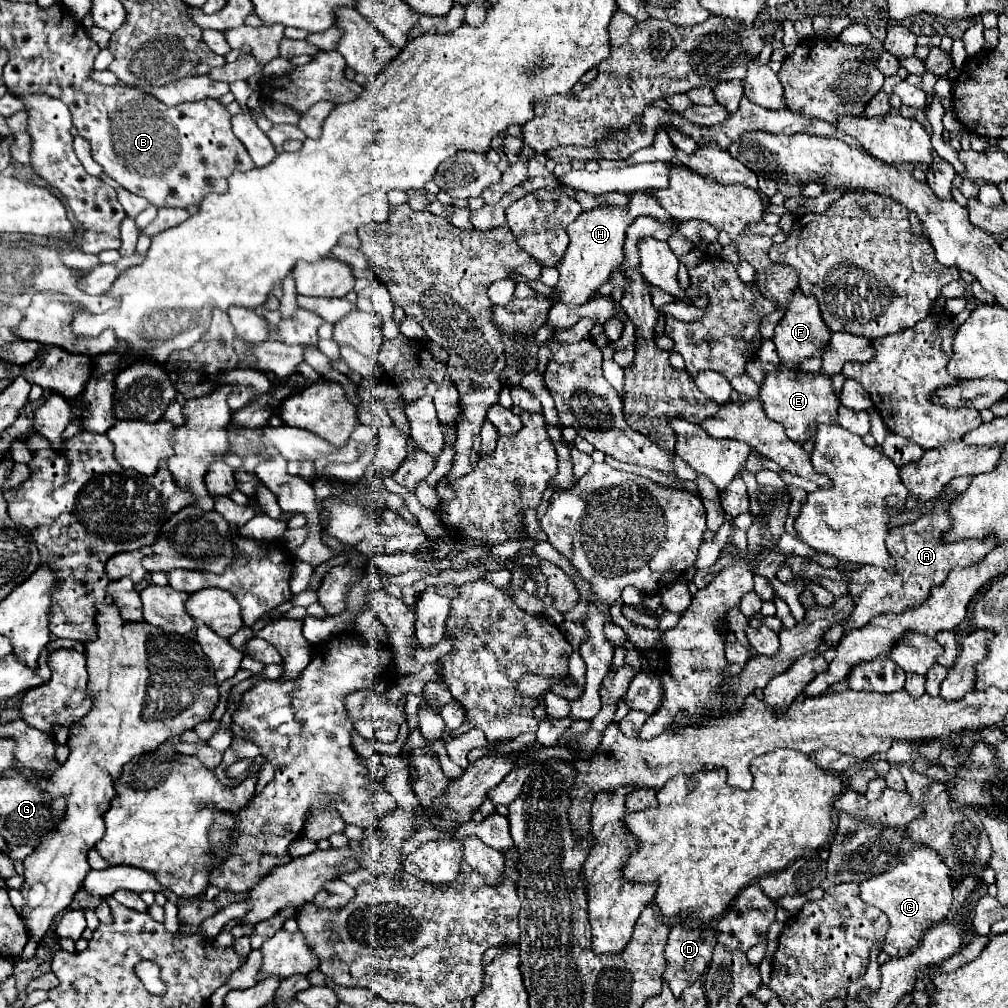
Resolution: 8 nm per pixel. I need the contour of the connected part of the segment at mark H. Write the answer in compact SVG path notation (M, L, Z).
M650 191L648 193L632 193L626 207L604 205L604 207L598 207L592 211L582 211L578 215L578 219L568 229L570 245L558 265L560 281L556 283L556 291L560 293L560 301L580 305L592 297L592 293L624 261L622 247L624 247L626 229L634 223L636 217L642 217L642 215L650 215L668 227L676 227L676 221L670 217L670 213L666 213L666 209L662 209L662 205L658 205L658 199Z

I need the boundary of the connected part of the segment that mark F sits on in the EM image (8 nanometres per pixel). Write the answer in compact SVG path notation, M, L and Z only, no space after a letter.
M796 289L788 307L786 307L786 315L784 319L776 325L774 331L774 343L776 343L776 351L778 357L782 359L782 363L788 369L800 369L802 361L808 357L814 357L820 349L824 349L830 343L830 329L826 327L826 323L822 323L822 315L818 309L818 301L814 295L804 295L802 289Z

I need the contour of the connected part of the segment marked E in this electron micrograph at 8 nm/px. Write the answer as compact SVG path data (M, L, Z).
M766 371L764 385L760 389L760 399L764 403L764 411L772 421L778 421L784 425L786 435L796 441L796 443L806 443L806 433L810 429L810 423L820 425L820 423L832 423L836 425L838 417L838 407L840 407L840 393L834 389L832 381L828 375L810 375L806 373L808 379L788 379L784 373L778 371Z

